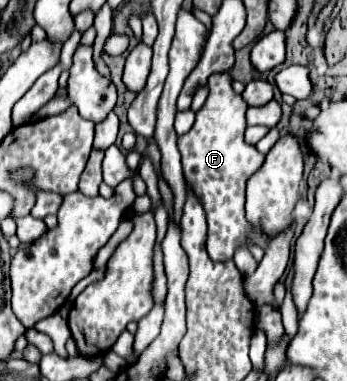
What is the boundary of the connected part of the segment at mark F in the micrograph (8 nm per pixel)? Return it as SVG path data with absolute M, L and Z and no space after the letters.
M215 73L209 77L209 97L197 113L193 129L177 141L189 187L203 203L207 215L207 253L213 261L229 261L237 247L249 247L249 243L259 247L269 243L269 235L245 219L245 183L261 167L261 159L265 159L243 139L247 127L245 111L247 103L231 89L231 77Z

